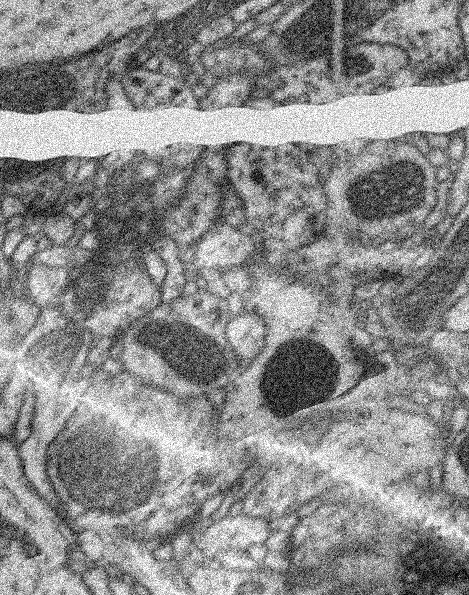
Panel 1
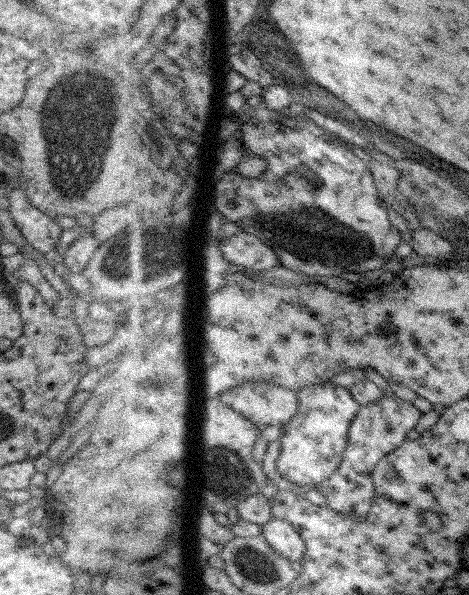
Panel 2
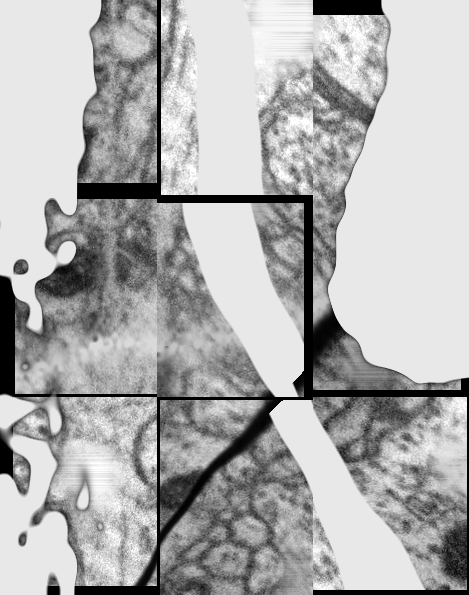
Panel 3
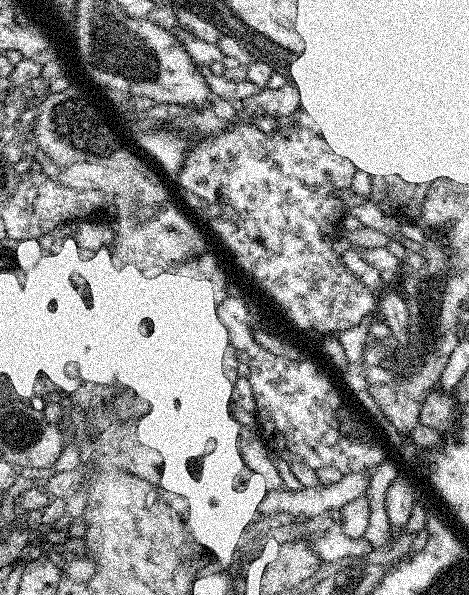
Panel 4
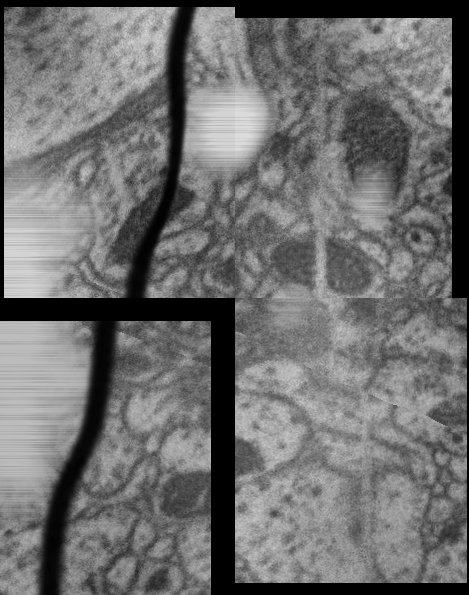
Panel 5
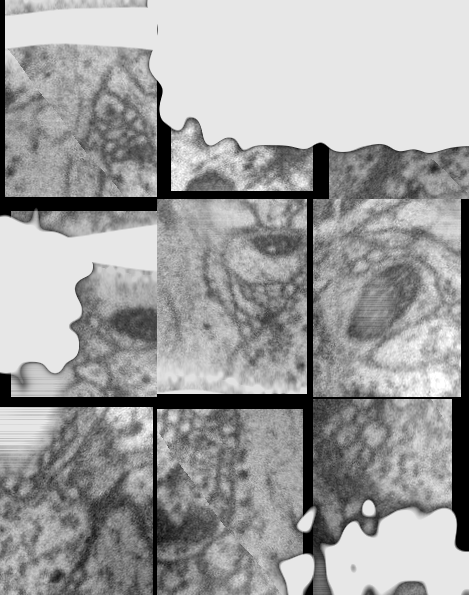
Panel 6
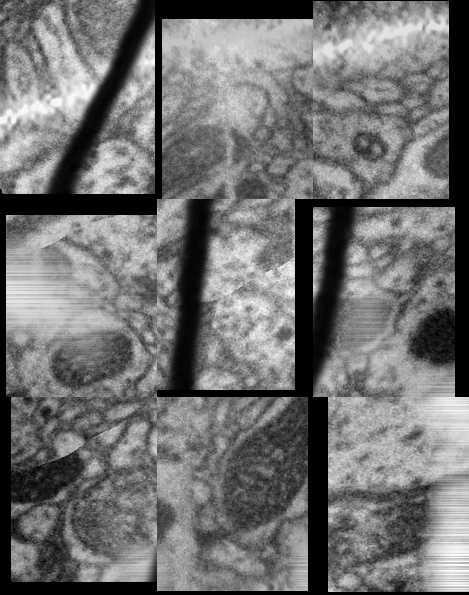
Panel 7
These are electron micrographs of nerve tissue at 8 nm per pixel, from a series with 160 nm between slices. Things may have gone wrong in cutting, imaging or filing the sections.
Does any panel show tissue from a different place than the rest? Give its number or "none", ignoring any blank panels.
none

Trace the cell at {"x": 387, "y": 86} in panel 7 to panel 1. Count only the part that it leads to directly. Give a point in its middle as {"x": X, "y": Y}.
{"x": 236, "y": 532}

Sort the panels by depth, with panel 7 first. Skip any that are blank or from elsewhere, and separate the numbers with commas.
7, 1, 4, 6, 3, 5, 2

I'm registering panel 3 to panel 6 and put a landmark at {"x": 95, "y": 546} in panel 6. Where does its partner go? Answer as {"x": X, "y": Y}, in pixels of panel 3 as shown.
{"x": 187, "y": 179}

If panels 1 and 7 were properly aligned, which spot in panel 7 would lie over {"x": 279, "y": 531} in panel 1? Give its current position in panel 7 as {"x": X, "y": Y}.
{"x": 385, "y": 94}

